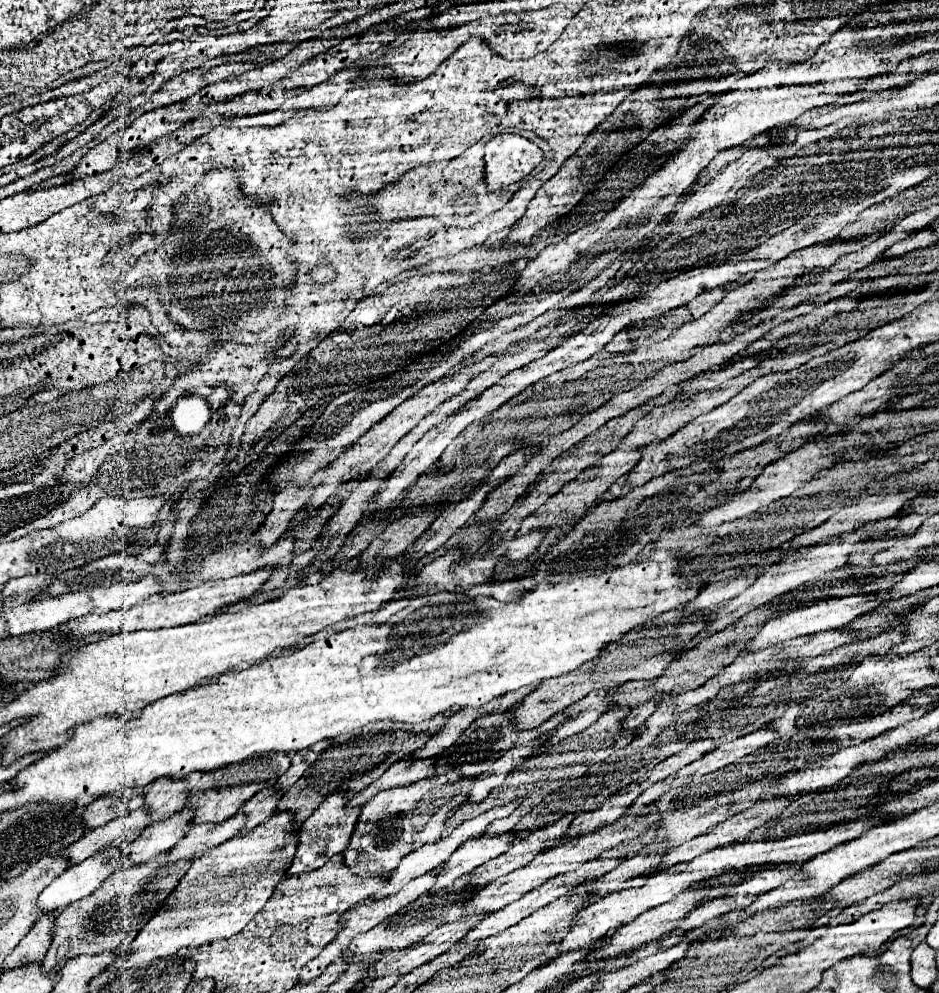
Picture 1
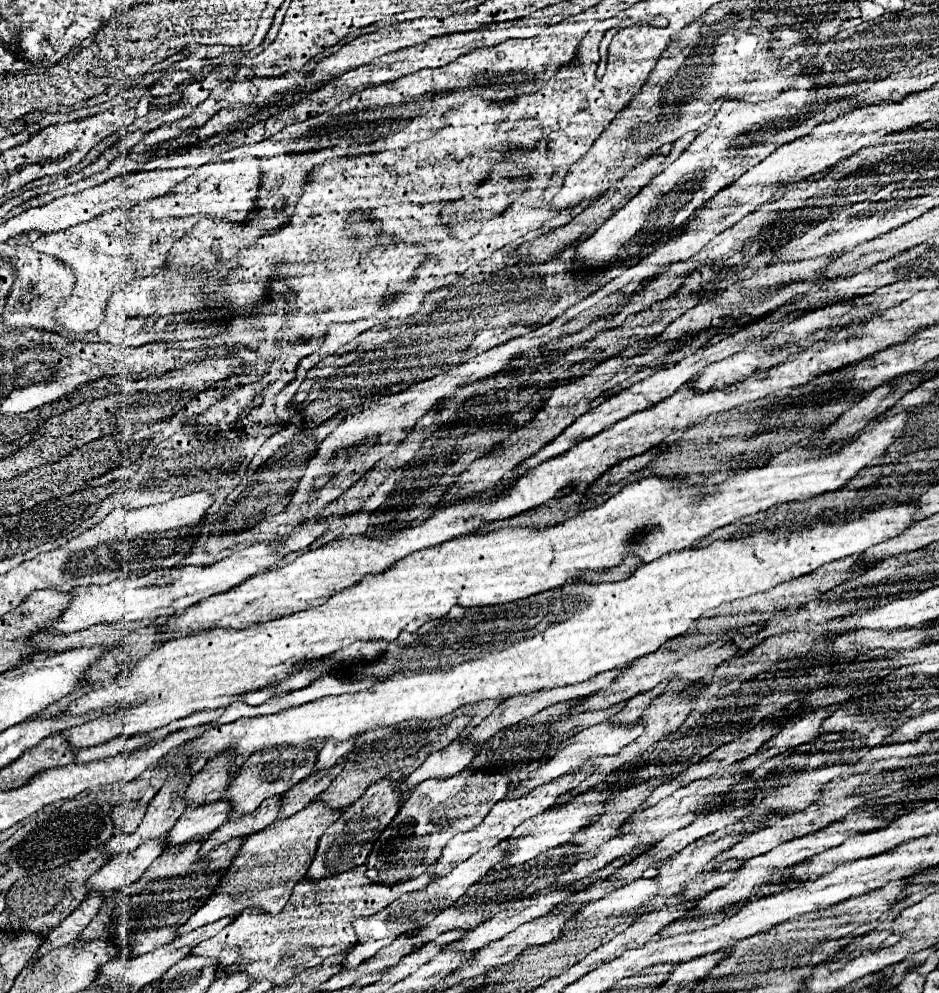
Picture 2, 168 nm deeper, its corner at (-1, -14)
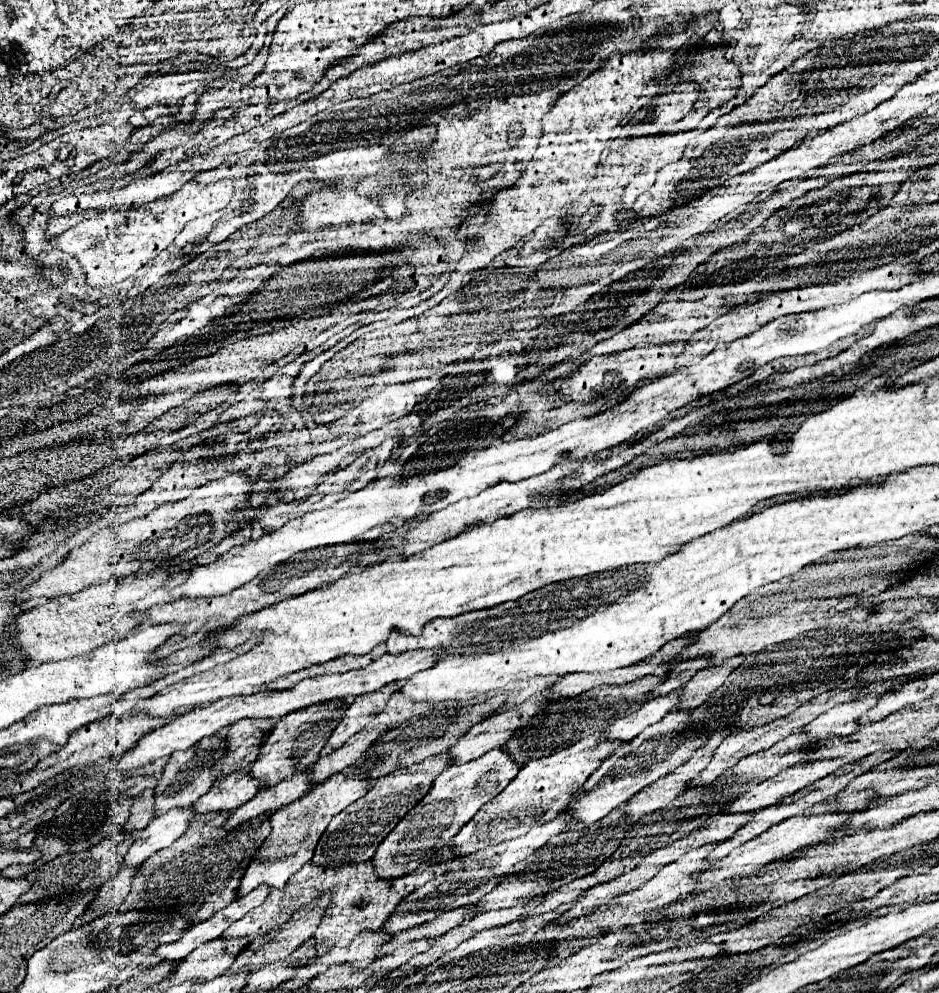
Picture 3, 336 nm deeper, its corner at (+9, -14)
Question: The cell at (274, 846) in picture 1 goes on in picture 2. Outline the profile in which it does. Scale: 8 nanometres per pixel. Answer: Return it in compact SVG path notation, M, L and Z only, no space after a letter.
M315 800L301 812L285 820L277 820L267 828L263 828L261 832L255 832L249 838L245 838L239 856L235 858L233 866L227 870L221 884L217 886L217 894L211 896L205 902L205 906L191 916L189 924L179 928L179 936L199 926L205 926L209 922L221 920L231 912L243 912L245 908L253 908L253 906L261 906L267 914L281 912L293 892L293 886L301 878L305 878L313 862L313 856L317 852L319 838L323 836L329 824L337 822L337 818L343 816L343 812L345 808L331 808Z

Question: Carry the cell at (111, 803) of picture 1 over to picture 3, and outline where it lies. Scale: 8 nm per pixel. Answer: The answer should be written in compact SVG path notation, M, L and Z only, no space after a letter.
M145 790L143 794L135 796L129 820L125 824L125 830L141 830L147 826L153 818L153 790Z

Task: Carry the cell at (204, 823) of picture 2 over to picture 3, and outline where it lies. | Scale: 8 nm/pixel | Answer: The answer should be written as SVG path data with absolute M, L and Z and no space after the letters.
M249 770L235 772L235 776L225 776L223 780L217 780L211 790L191 806L191 810L195 814L233 812L235 808L251 800L251 796L259 792L259 788L261 784L249 776Z

